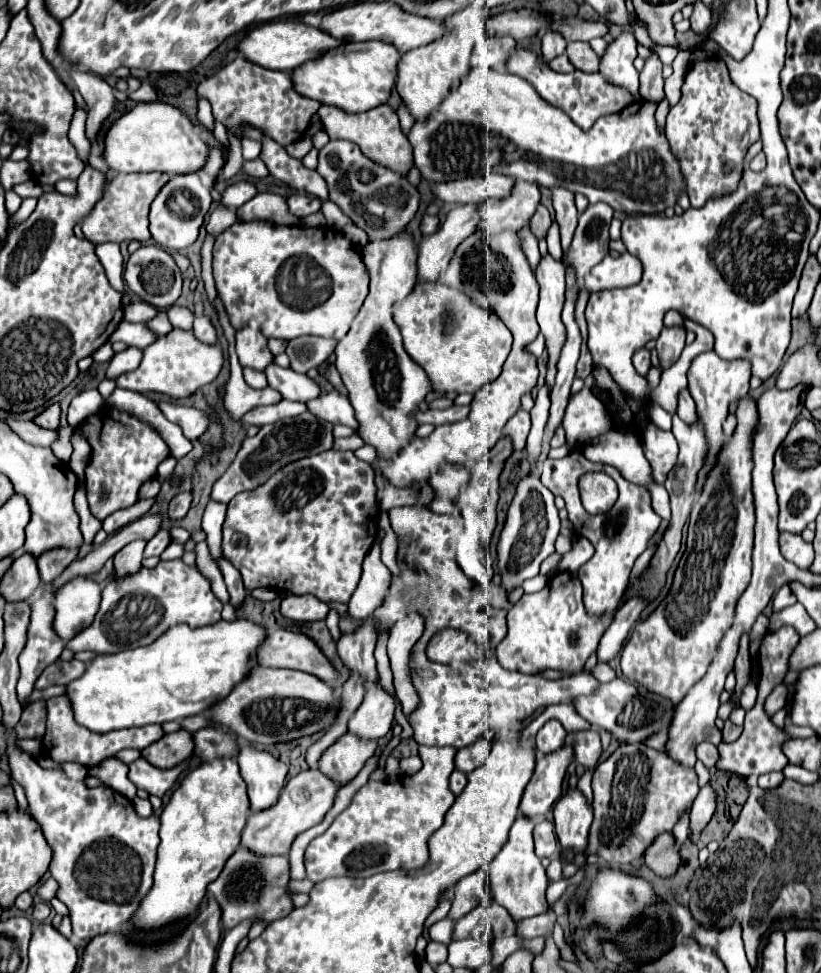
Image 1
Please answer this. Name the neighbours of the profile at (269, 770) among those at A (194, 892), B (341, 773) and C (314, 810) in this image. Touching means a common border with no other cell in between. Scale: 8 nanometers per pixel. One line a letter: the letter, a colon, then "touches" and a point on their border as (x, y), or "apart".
A: touches (245, 784)
B: apart
C: touches (273, 804)

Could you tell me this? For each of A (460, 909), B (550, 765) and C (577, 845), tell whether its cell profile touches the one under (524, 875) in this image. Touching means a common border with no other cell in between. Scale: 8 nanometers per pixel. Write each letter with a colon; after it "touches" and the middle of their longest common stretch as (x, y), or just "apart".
A: touches (487, 876)
B: touches (526, 815)
C: apart

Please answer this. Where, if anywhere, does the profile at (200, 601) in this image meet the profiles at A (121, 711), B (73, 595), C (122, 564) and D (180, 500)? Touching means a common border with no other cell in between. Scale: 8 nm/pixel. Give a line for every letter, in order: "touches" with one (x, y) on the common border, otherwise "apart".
A: touches (159, 636)
B: touches (90, 621)
C: touches (128, 575)
D: apart

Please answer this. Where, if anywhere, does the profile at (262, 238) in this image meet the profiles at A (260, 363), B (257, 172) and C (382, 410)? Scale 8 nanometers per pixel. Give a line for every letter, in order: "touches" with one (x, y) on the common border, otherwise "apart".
A: touches (256, 328)
B: apart
C: touches (364, 297)

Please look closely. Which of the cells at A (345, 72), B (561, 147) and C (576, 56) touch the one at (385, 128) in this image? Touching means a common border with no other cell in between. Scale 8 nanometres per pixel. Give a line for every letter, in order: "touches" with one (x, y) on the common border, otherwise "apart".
A: touches (351, 112)
B: touches (412, 149)
C: apart

